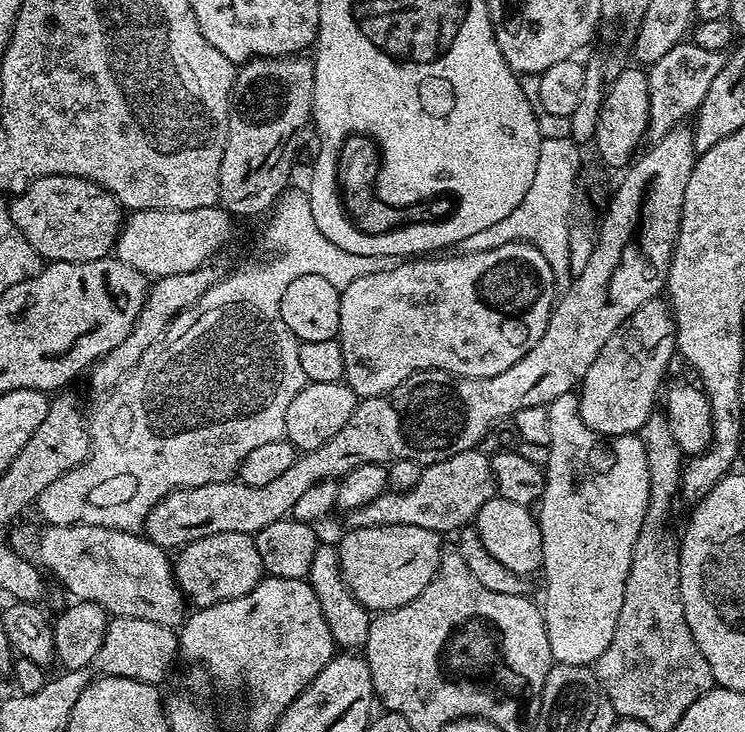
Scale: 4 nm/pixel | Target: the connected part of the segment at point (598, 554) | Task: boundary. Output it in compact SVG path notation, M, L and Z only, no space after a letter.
M575 391L562 394L554 398L552 404L547 405L548 425L550 426L549 462L544 468L544 493L538 501L538 519L540 533L542 534L542 577L544 576L544 625L546 638L550 642L550 654L557 664L582 666L583 664L595 665L597 658L610 646L614 638L614 626L618 626L618 614L622 610L622 594L626 590L626 578L630 574L630 562L634 554L634 542L638 542L638 534L642 530L642 522L646 518L648 499L650 498L650 466L646 462L646 449L640 441L639 435L621 436L618 442L613 442L609 437L598 434L582 422L580 413L580 398Z

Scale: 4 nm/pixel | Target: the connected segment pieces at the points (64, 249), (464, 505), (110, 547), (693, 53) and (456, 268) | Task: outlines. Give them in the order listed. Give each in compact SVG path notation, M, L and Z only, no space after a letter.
M43 176L32 181L26 191L17 192L11 197L8 213L14 226L22 230L26 242L34 246L37 257L44 262L90 262L105 259L116 247L116 236L122 223L120 203L105 188L84 180L81 176Z
M474 447L462 450L462 454L454 454L454 458L421 467L420 477L413 488L389 490L374 498L374 502L358 506L347 513L347 527L353 529L405 524L422 526L422 530L434 530L441 534L456 534L469 527L470 522L475 521L478 510L482 510L482 506L486 506L486 502L490 502L495 495L496 479L489 453Z
M89 524L43 527L13 527L10 545L13 551L32 561L51 579L53 576L72 598L94 602L112 616L154 622L163 628L175 629L183 625L186 597L176 582L173 561L165 549L150 542L147 536Z
M685 42L674 46L674 50L669 50L658 62L647 65L648 85L650 86L650 118L648 119L647 139L655 142L666 134L677 131L684 119L695 117L702 106L702 98L706 98L706 90L710 90L714 78L718 78L718 70L722 70L726 56L724 52L718 50L702 50L702 46L691 42Z
M519 240L494 246L494 250L448 255L452 254L408 258L392 268L354 278L343 285L338 337L344 363L343 383L354 390L356 397L367 398L394 390L398 382L426 368L453 372L456 376L490 378L502 374L502 370L510 370L542 338L558 299L554 270L542 258L542 250Z

